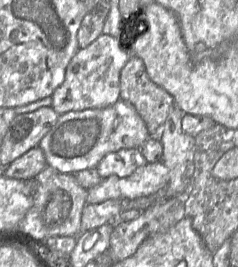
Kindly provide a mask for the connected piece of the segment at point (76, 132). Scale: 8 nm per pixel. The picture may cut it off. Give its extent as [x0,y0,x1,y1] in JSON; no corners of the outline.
[38,100,150,173]

